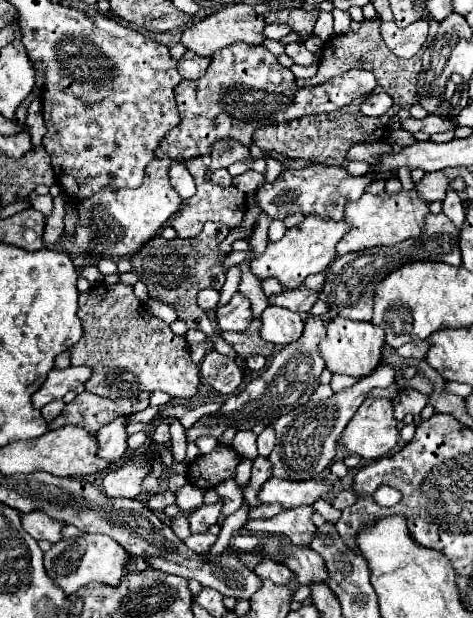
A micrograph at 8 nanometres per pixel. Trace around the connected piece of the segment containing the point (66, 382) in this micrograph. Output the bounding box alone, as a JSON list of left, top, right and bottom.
[31,367,91,409]

